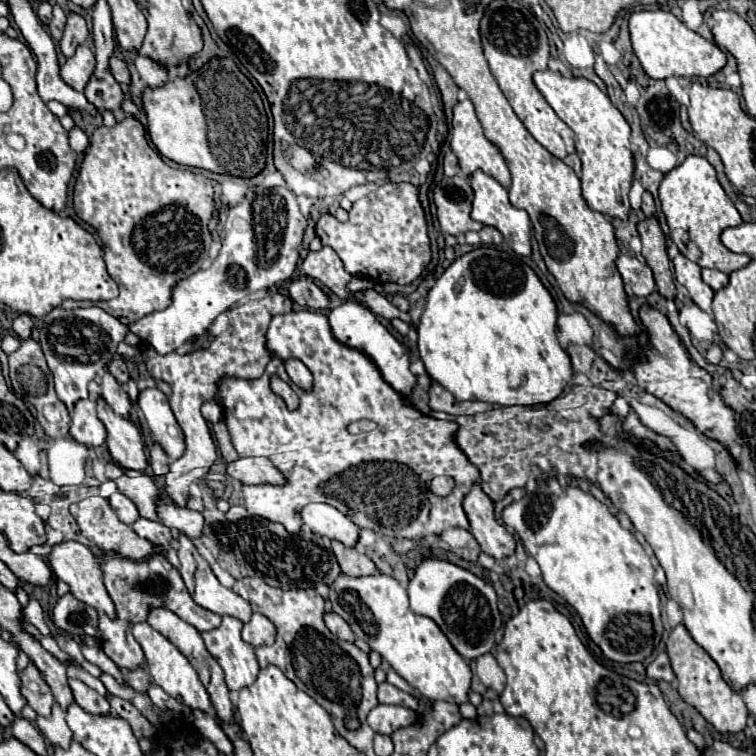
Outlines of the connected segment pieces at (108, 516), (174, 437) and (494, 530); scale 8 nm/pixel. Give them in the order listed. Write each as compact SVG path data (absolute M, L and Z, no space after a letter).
M96 495L96 497L86 497L86 499L78 501L78 503L74 503L74 505L70 507L70 513L72 513L74 519L78 521L82 533L84 533L90 541L94 541L94 543L96 543L102 551L106 551L106 553L108 553L108 551L114 551L114 553L118 553L118 555L122 555L122 557L126 557L126 559L132 559L132 561L148 559L148 557L154 553L154 545L152 545L148 539L142 539L142 537L134 535L134 529L132 529L130 525L122 523L122 521L116 517L116 513L114 513L114 509L110 507L110 501L108 501L106 497L100 497L100 495Z
M148 387L138 395L138 407L142 409L152 439L162 445L168 457L174 461L184 453L184 433L174 419L168 397L158 387Z
M476 483L472 491L464 497L464 511L470 521L470 531L478 541L480 549L496 559L514 555L516 539L494 519L494 503Z

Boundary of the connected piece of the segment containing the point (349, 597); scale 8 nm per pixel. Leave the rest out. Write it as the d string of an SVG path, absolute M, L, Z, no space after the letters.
M378 571L368 577L340 575L330 585L330 601L334 613L346 619L354 635L364 639L370 649L378 651L422 697L458 705L468 701L472 681L468 661L452 647L448 637L430 617L410 611L406 589L394 577Z

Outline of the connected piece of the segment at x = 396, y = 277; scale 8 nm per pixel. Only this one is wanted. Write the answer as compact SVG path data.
M386 183L378 191L354 201L350 209L350 219L346 223L336 221L332 215L322 215L316 223L316 235L322 239L322 245L328 245L338 253L348 273L356 277L378 279L382 283L412 283L422 275L422 271L431 261L426 215L418 199L418 189L410 183Z

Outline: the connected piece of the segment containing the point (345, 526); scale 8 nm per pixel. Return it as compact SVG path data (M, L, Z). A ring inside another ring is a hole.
M310 503L302 509L304 523L318 535L336 539L346 547L352 547L358 541L358 527L336 507L326 503Z

